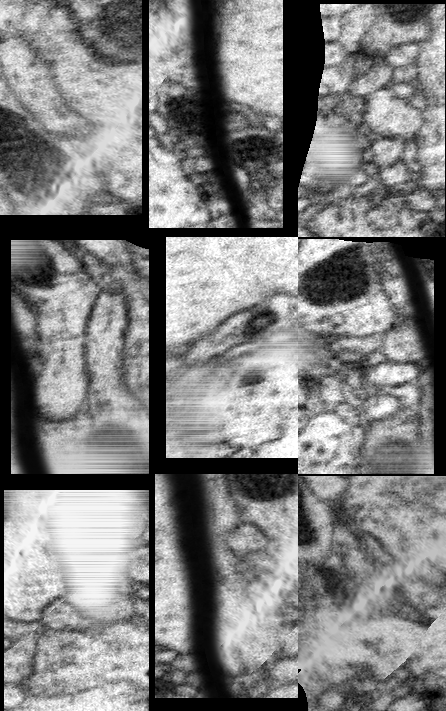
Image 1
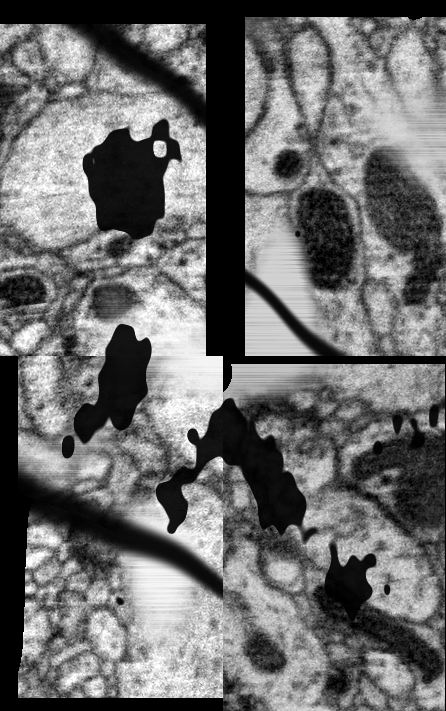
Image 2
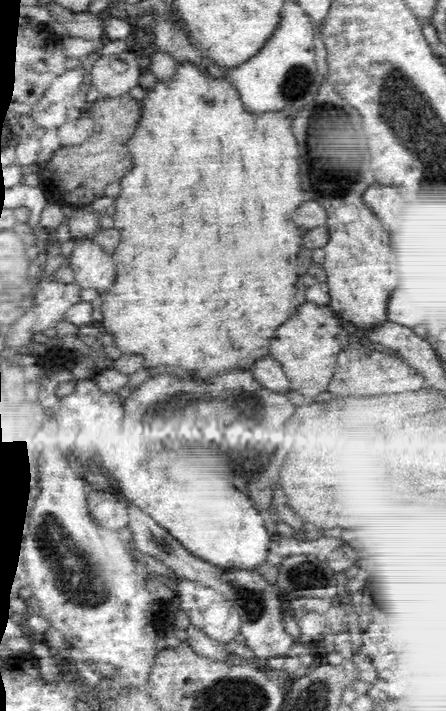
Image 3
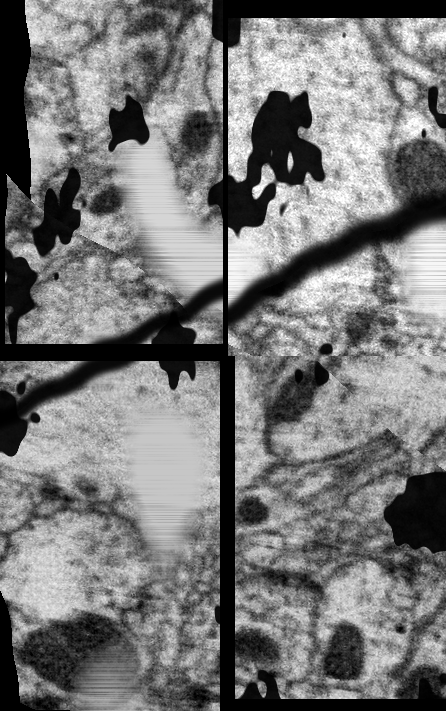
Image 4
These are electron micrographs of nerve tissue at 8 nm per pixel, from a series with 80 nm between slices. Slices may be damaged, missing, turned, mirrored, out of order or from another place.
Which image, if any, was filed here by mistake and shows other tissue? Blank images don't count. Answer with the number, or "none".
none

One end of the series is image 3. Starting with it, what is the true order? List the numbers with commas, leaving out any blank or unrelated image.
3, 2, 1, 4

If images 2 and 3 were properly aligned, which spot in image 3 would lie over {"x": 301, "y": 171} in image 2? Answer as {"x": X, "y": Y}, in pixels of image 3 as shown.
{"x": 309, "y": 82}

